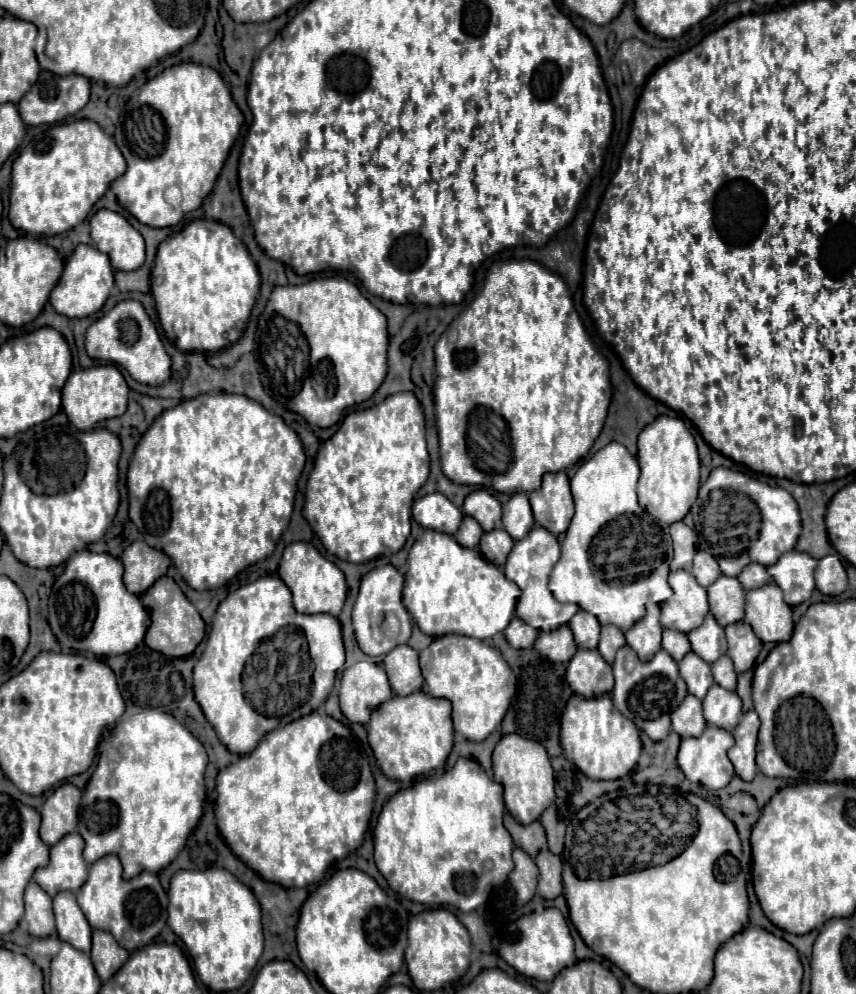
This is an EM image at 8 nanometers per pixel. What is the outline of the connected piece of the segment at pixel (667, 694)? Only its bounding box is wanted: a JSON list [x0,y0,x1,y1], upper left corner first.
[612,646,688,742]

